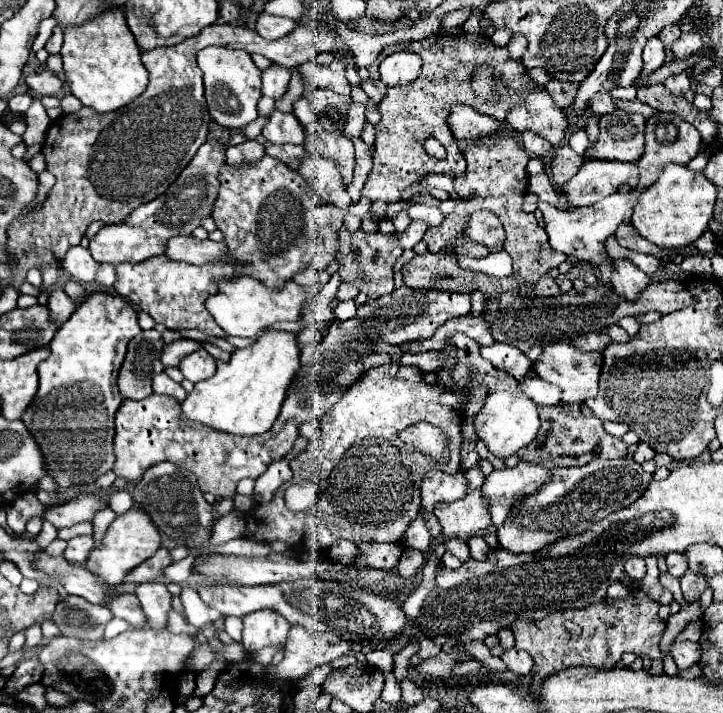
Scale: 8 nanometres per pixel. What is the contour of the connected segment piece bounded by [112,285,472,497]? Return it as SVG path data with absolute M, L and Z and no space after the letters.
M406 285L400 289L394 289L392 293L368 301L364 305L358 305L358 311L352 319L342 321L342 323L332 323L326 337L322 339L322 343L316 345L308 345L302 347L302 355L306 357L306 361L302 361L302 367L290 387L290 393L286 397L286 403L282 405L282 411L276 419L276 423L272 425L272 429L264 435L256 435L256 437L238 437L238 435L230 435L230 433L220 433L214 431L212 427L206 427L198 421L190 421L190 419L182 419L182 405L178 399L172 399L168 395L150 395L146 399L140 401L132 401L126 399L118 413L116 413L116 435L114 435L114 455L116 455L116 463L112 467L112 471L118 477L126 477L130 479L134 485L140 481L140 475L160 463L160 461L172 461L178 467L190 469L200 483L202 491L208 491L216 497L234 497L236 495L236 485L240 479L244 477L252 477L256 479L260 473L266 471L266 467L272 461L278 461L282 457L286 457L286 453L292 449L296 437L298 437L298 425L302 425L304 421L310 419L320 419L320 389L324 385L330 385L334 381L338 381L338 385L344 389L348 387L348 383L354 383L364 367L360 363L364 353L370 353L370 345L372 343L388 343L388 345L404 345L410 341L418 341L418 339L428 339L434 335L434 331L444 325L448 319L454 317L462 317L470 313L470 293L452 293L452 291L434 291L434 289L408 289Z

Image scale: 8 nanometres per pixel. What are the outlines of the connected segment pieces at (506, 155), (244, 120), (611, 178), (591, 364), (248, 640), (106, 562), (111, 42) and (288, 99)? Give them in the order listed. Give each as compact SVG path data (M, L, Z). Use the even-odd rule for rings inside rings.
M502 129L494 135L468 141L468 145L464 149L464 159L468 163L466 173L454 177L454 191L458 195L456 209L454 209L454 213L450 213L444 219L442 227L430 227L426 231L424 243L428 245L428 251L438 253L440 249L444 249L444 245L456 243L458 221L468 221L468 215L472 215L474 211L488 209L500 217L500 221L506 229L504 249L510 253L510 257L514 261L514 275L526 277L526 283L538 283L538 279L544 273L558 267L560 263L564 263L568 259L568 255L554 251L548 243L546 231L536 223L536 217L520 211L522 201L526 197L526 189L528 189L526 163L530 161L530 155L518 143L518 139L512 135L512 131ZM438 229L442 229L444 235L440 235Z
M204 47L198 51L198 67L204 73L204 97L208 103L210 117L224 127L244 127L258 117L256 103L260 99L260 81L262 73L250 59L250 55L242 49L230 47Z
M586 161L584 167L574 175L572 181L564 183L560 189L568 195L570 207L592 205L618 191L630 177L638 177L638 163L620 163L620 161Z
M554 343L550 347L546 347L542 351L542 355L536 359L534 363L534 371L540 379L556 383L558 387L562 387L562 403L584 403L590 397L598 395L598 377L600 377L600 369L602 369L604 357L602 353L596 351L580 351L574 345L566 345L566 343Z
M262 609L244 615L244 639L246 649L262 649L268 645L284 643L290 631L290 623L276 611Z
M132 507L128 509L126 513L118 515L108 531L104 533L104 539L102 539L102 545L92 549L88 561L86 561L86 567L88 571L96 573L98 581L108 589L108 591L114 591L118 585L124 583L124 575L140 565L142 561L146 561L148 557L152 557L156 551L160 549L160 533L156 529L156 525L152 523L152 519L148 517L148 513L142 509L142 507Z
M108 7L82 25L64 27L60 55L64 59L64 73L72 95L100 113L128 105L128 101L138 97L148 85L148 71L140 61L140 47L136 45L132 31L128 31L120 7Z
M292 67L290 69L290 87L288 87L288 95L284 97L284 103L276 103L276 109L280 111L292 111L292 103L304 93L304 79L302 79L302 69L300 67Z

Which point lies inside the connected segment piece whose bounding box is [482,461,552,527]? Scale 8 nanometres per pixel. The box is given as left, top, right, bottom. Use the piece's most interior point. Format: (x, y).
(502, 485)

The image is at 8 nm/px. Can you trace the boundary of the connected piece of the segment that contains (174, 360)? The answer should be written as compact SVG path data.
M178 339L178 341L174 341L174 343L164 345L164 349L162 349L162 359L160 359L160 361L164 363L164 367L178 367L180 361L182 361L186 355L198 351L200 347L202 347L202 345L200 345L198 341Z

